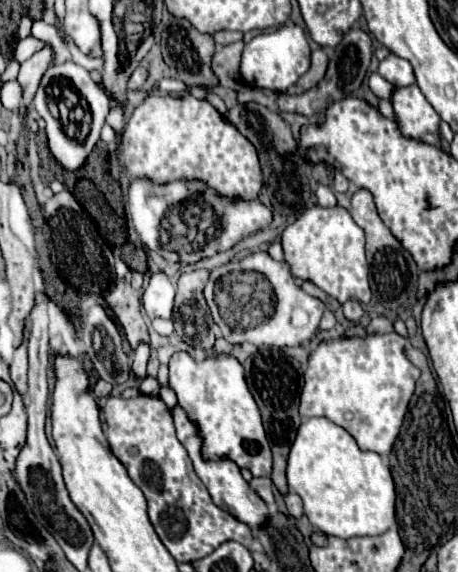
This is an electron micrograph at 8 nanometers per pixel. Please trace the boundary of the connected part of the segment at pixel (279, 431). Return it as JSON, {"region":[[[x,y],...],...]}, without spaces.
{"region":[[[279,349],[257,351],[251,359],[247,359],[243,363],[243,367],[245,367],[249,389],[251,389],[255,401],[259,405],[267,437],[271,441],[271,451],[273,451],[271,481],[275,483],[275,487],[279,489],[281,495],[287,495],[289,487],[287,487],[287,479],[285,479],[285,467],[287,467],[287,455],[289,455],[291,443],[293,443],[293,439],[297,435],[297,429],[301,425],[299,391],[303,387],[303,369],[301,369],[297,359],[287,357]]]}

